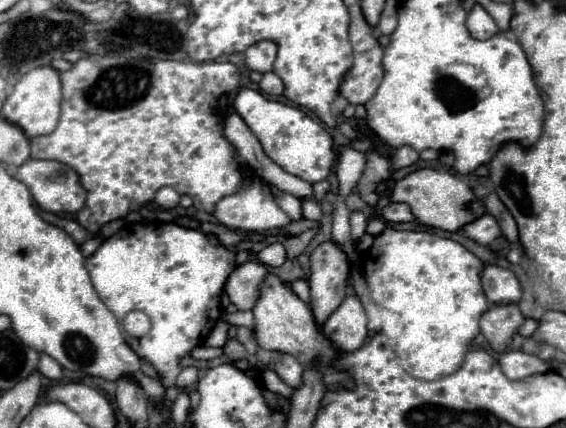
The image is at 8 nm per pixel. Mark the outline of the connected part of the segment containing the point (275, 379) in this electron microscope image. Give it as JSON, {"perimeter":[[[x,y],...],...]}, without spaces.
{"perimeter":[[[265,369],[265,371],[261,373],[261,377],[263,377],[263,383],[265,383],[265,387],[267,387],[271,393],[275,393],[275,395],[285,395],[285,397],[291,397],[293,389],[291,389],[289,385],[285,385],[285,383],[279,379],[279,375],[277,375],[273,369]]]}

